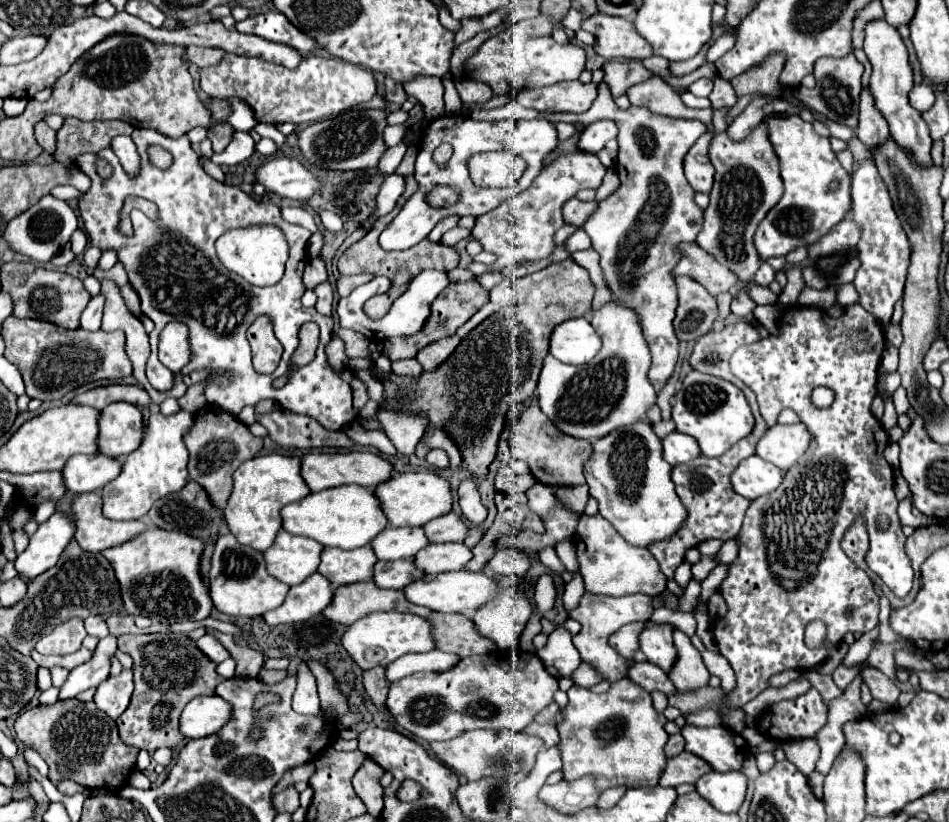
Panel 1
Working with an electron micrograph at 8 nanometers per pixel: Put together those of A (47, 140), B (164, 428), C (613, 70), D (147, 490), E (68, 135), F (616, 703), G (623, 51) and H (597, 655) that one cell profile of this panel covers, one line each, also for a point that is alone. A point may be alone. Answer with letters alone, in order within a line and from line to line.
A
B D
C
E
F
G
H

